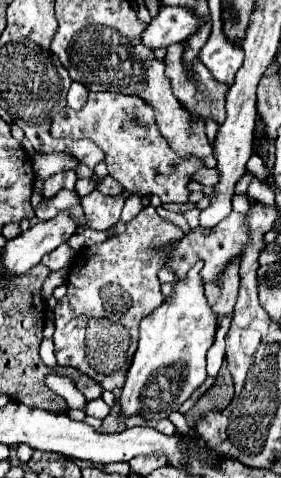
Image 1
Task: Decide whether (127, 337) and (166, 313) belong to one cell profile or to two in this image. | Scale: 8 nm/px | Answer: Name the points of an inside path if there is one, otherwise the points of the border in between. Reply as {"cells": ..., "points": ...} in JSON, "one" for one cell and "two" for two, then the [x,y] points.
{"cells":"two","points":[[118,391],[123,387],[127,370],[137,349],[140,323],[148,315],[151,315],[151,312],[159,308],[163,304],[164,299]]}

